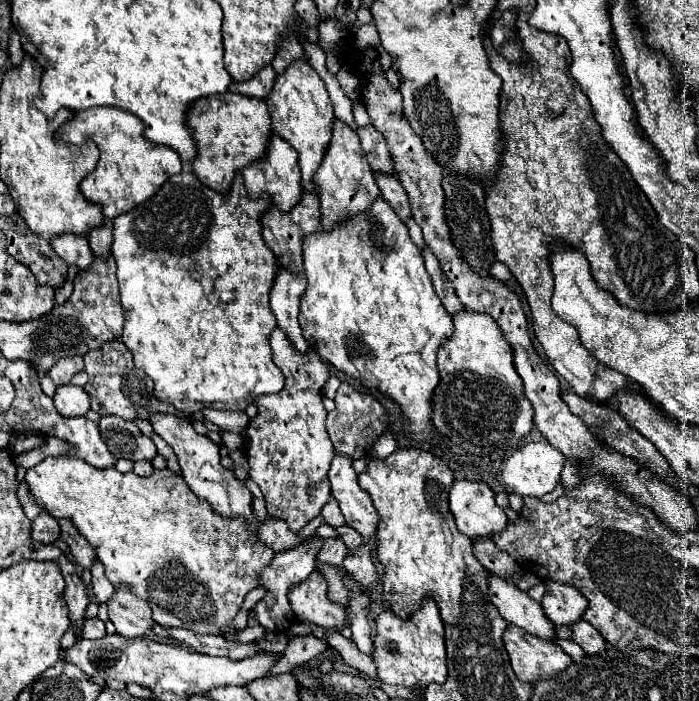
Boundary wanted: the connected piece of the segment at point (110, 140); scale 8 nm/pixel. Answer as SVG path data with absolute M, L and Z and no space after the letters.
M102 107L74 111L74 117L62 123L62 127L58 129L56 139L70 145L80 145L86 141L96 143L100 152L99 160L96 169L83 179L82 191L84 197L88 197L92 203L102 205L102 213L108 219L116 219L118 215L150 199L164 181L182 171L182 159L178 157L178 153L174 149L168 149L166 145L156 145L146 139L142 121L122 109Z

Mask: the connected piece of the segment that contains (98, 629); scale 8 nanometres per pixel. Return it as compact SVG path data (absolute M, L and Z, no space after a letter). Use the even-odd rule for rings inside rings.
M98 617L88 619L86 625L82 627L82 637L86 639L100 639L104 635L106 635L106 627L104 627L104 621L100 621Z

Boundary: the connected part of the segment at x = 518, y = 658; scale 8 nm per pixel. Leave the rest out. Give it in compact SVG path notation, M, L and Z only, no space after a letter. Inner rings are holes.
M508 625L504 631L504 647L516 677L526 683L554 677L572 661L570 655L558 649L558 645L530 635L516 625Z

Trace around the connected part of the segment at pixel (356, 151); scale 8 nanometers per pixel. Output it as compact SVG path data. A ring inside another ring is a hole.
M338 117L334 119L332 139L324 153L324 159L318 171L314 173L314 185L316 185L316 195L320 199L322 229L332 229L344 217L368 209L368 205L372 205L372 201L380 195L376 181L372 177L372 169L370 165L366 165L366 157L360 149L358 135L348 127L348 123L344 123Z

